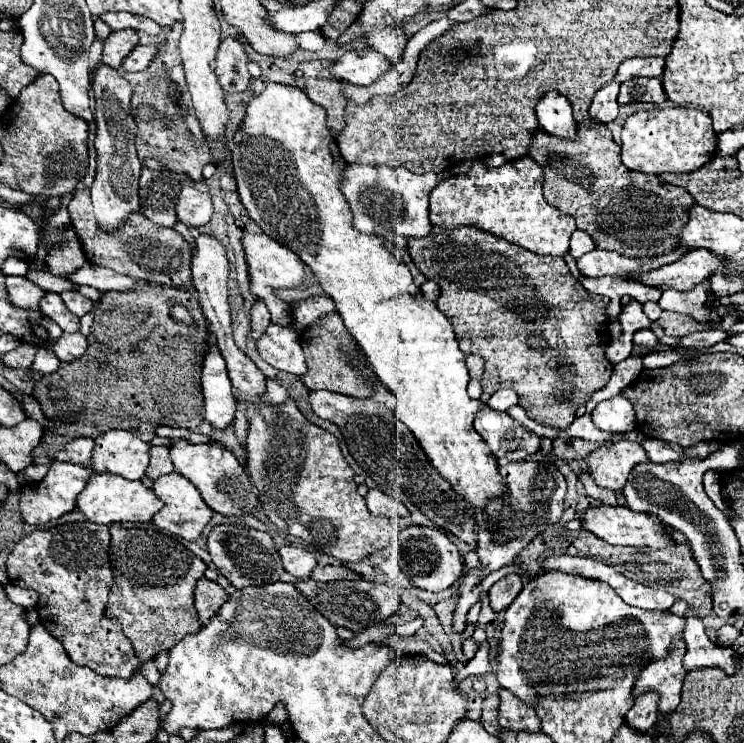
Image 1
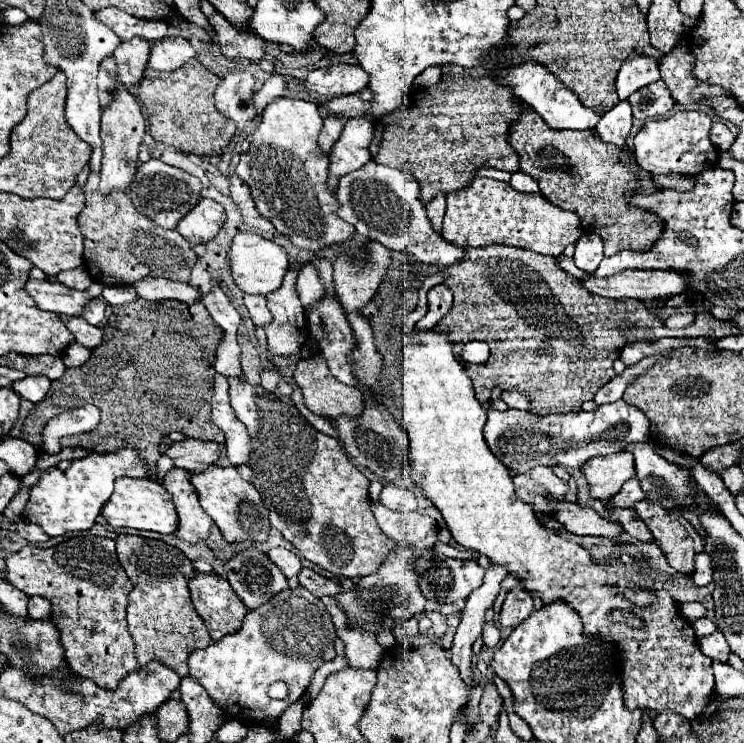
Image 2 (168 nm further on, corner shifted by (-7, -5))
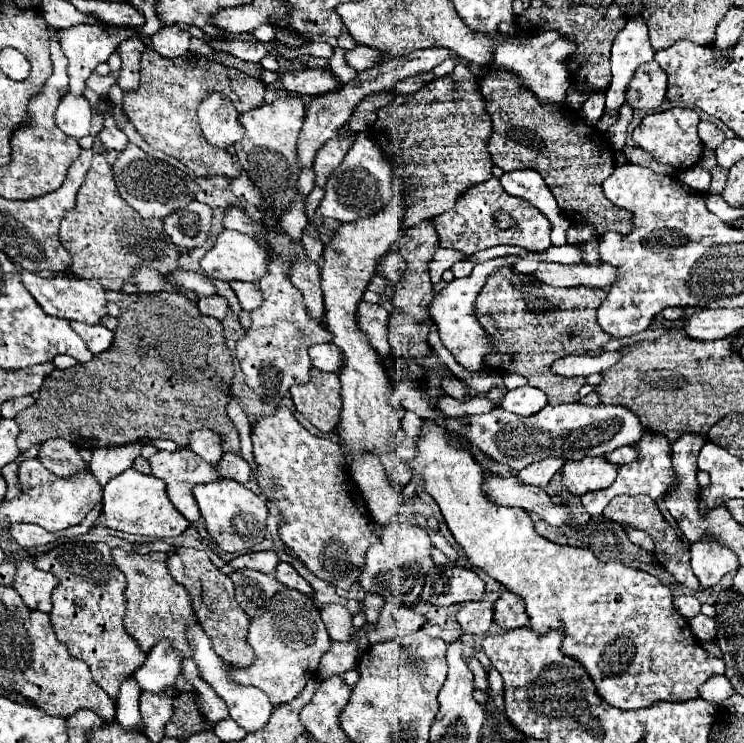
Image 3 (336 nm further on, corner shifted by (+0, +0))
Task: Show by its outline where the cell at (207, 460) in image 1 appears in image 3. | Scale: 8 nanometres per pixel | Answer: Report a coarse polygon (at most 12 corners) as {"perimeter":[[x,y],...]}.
{"perimeter":[[218,478],[192,492],[224,552],[264,540],[268,508],[244,484]]}

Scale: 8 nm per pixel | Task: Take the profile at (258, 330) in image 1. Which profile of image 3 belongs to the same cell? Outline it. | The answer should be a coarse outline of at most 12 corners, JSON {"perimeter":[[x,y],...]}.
{"perimeter":[[230,282],[246,312],[262,304],[256,282]]}

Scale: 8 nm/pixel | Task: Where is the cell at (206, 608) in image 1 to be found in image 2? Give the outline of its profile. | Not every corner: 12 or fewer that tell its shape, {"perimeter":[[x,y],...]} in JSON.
{"perimeter":[[217,573],[189,579],[197,615],[217,643],[247,607]]}

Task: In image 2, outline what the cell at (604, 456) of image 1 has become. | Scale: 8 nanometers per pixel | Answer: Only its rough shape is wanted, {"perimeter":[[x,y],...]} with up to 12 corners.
{"perimeter":[[619,451],[581,467],[589,495],[607,501],[635,477],[633,455]]}

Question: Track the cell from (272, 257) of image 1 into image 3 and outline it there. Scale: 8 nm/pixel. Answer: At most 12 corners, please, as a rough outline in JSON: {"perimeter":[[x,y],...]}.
{"perimeter":[[224,230],[200,260],[210,278],[258,282],[268,250]]}

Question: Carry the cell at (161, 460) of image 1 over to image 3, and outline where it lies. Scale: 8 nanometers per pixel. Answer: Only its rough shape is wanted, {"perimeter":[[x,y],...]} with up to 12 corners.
{"perimeter":[[210,430],[190,434],[188,450],[216,464],[222,454],[218,434]]}

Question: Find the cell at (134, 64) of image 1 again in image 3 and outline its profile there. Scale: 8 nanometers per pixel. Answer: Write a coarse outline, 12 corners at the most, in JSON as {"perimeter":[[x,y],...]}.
{"perimeter":[[164,26],[152,36],[152,48],[164,58],[188,52],[190,32]]}

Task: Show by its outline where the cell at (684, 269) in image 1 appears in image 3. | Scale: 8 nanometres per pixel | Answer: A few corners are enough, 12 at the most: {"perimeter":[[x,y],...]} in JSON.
{"perimeter":[[518,260],[514,270],[550,286],[610,288],[612,264]]}

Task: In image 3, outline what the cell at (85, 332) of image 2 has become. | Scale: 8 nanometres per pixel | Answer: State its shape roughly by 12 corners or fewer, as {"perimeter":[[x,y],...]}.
{"perimeter":[[70,322],[92,354],[108,350],[114,334],[100,324]]}

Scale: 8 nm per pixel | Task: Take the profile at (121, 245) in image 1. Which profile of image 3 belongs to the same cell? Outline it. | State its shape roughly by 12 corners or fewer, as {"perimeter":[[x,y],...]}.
{"perimeter":[[94,154],[60,224],[70,272],[120,290],[170,274],[178,246],[118,194]]}

